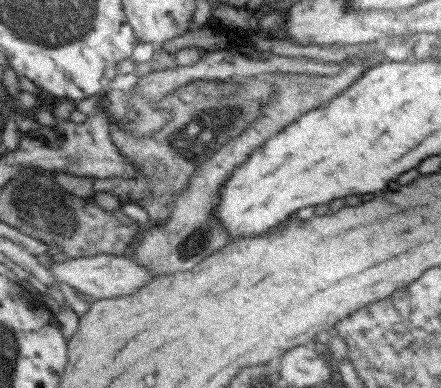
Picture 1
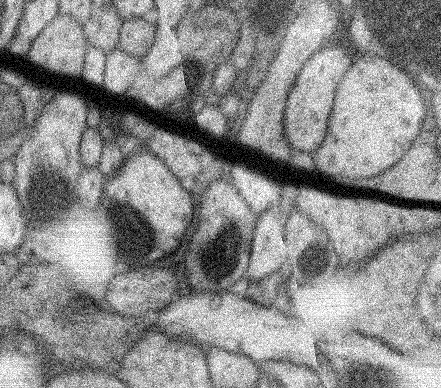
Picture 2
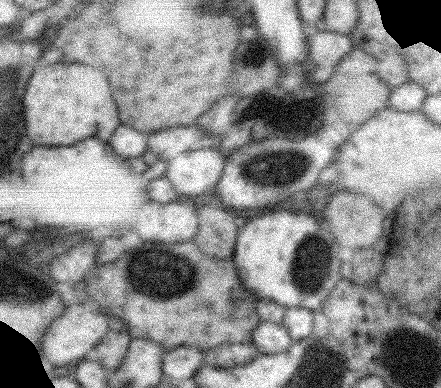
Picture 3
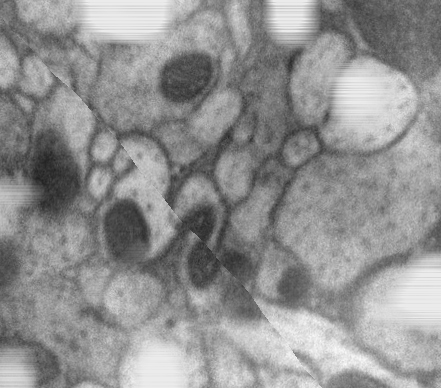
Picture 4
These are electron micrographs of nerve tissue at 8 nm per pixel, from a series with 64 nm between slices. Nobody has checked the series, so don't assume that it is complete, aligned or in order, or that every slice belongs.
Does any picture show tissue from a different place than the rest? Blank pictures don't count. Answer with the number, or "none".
1

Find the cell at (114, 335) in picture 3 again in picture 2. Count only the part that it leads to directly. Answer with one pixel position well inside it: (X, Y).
(137, 37)

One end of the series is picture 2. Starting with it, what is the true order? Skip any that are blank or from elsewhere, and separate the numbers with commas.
2, 4, 3

